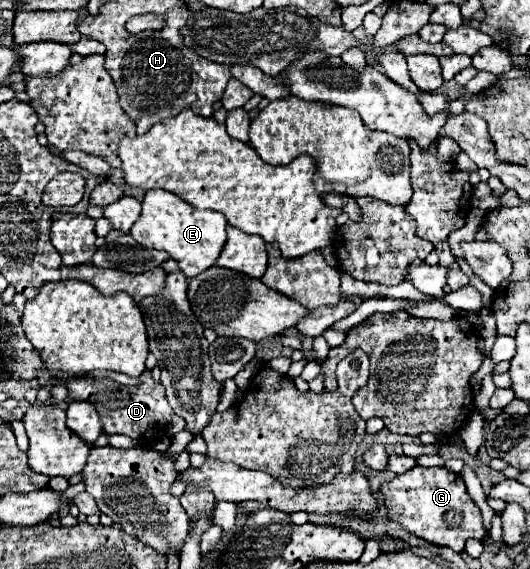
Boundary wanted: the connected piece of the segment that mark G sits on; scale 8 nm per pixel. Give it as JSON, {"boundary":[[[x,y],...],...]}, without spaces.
{"boundary":[[[414,466],[412,470],[398,474],[394,480],[384,482],[378,494],[384,498],[384,506],[392,522],[398,522],[404,530],[430,544],[450,546],[454,552],[460,552],[468,538],[482,540],[484,536],[478,506],[468,496],[462,478],[446,468]]]}

